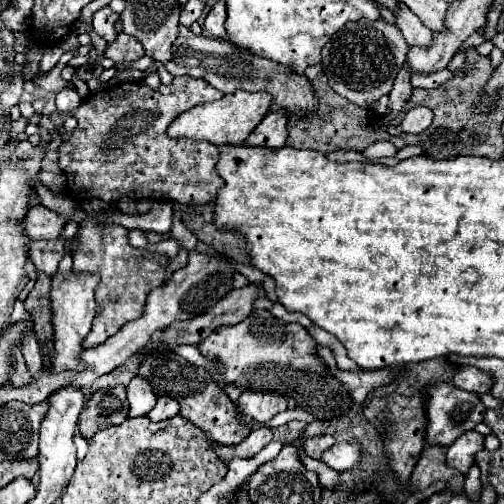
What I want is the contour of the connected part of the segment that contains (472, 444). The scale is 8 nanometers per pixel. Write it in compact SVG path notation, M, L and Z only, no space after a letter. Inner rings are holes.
M467 431L447 449L447 465L467 475L471 463L475 463L477 451L481 449L483 449L483 435L479 435L477 431Z

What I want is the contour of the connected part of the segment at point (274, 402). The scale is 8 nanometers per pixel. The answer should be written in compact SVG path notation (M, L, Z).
M247 389L247 391L241 393L237 403L239 403L239 409L245 415L249 415L255 421L259 421L261 425L267 425L273 419L273 415L277 415L277 413L287 409L289 401L287 401L287 397L283 397L279 393L273 393L273 391L263 393L263 391Z

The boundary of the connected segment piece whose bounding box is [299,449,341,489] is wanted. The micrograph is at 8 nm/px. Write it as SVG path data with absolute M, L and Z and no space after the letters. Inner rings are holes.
M299 449L299 457L301 457L301 461L305 463L307 469L311 469L311 471L315 471L315 473L319 475L319 481L321 481L323 489L333 489L333 487L339 483L341 473L339 473L337 469L331 469L329 465L325 465L325 463L319 461L319 459L311 459L311 457L307 457L303 449Z

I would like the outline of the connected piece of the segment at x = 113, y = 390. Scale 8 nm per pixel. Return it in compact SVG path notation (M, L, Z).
M115 385L109 389L97 389L79 413L77 429L83 439L91 439L97 431L123 423L127 419L127 397L125 387Z

